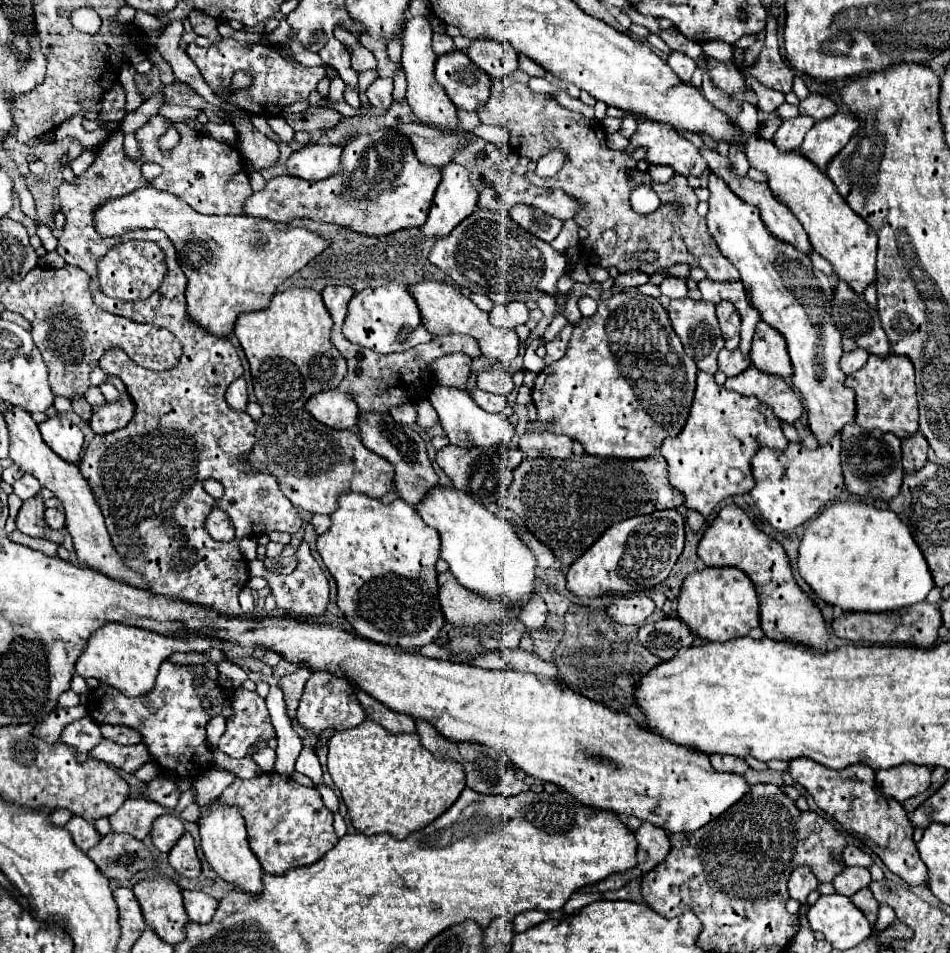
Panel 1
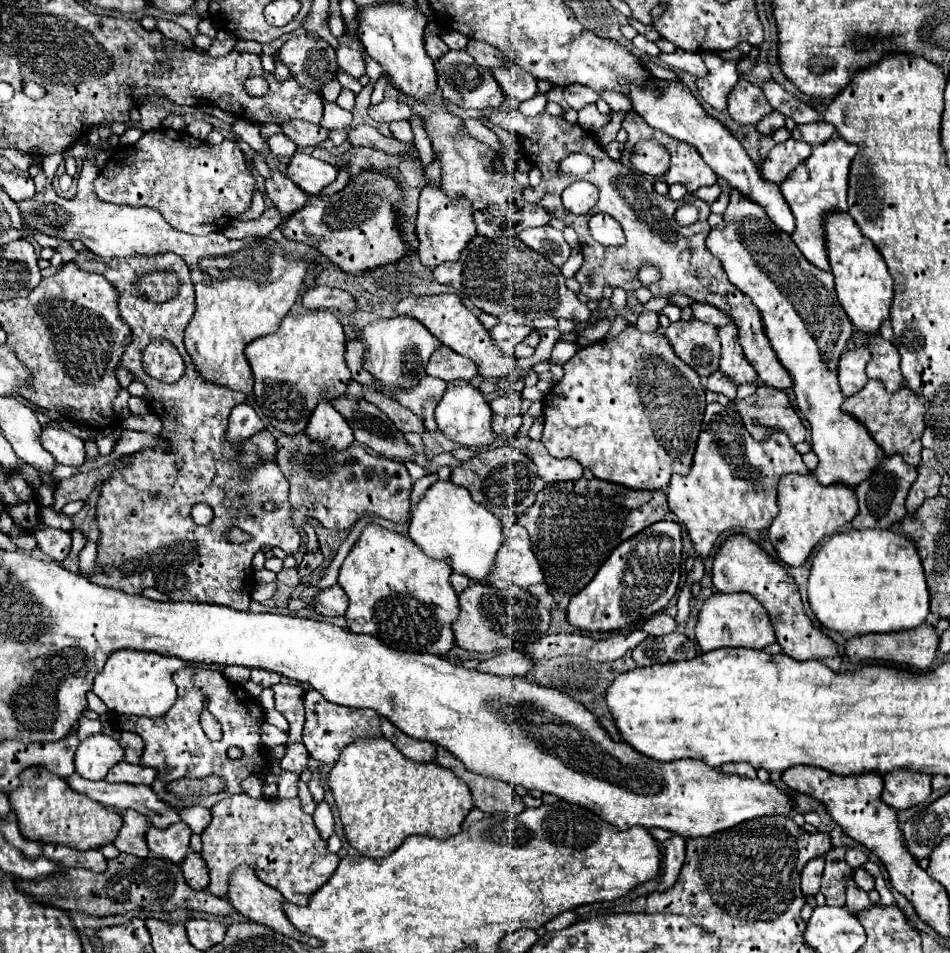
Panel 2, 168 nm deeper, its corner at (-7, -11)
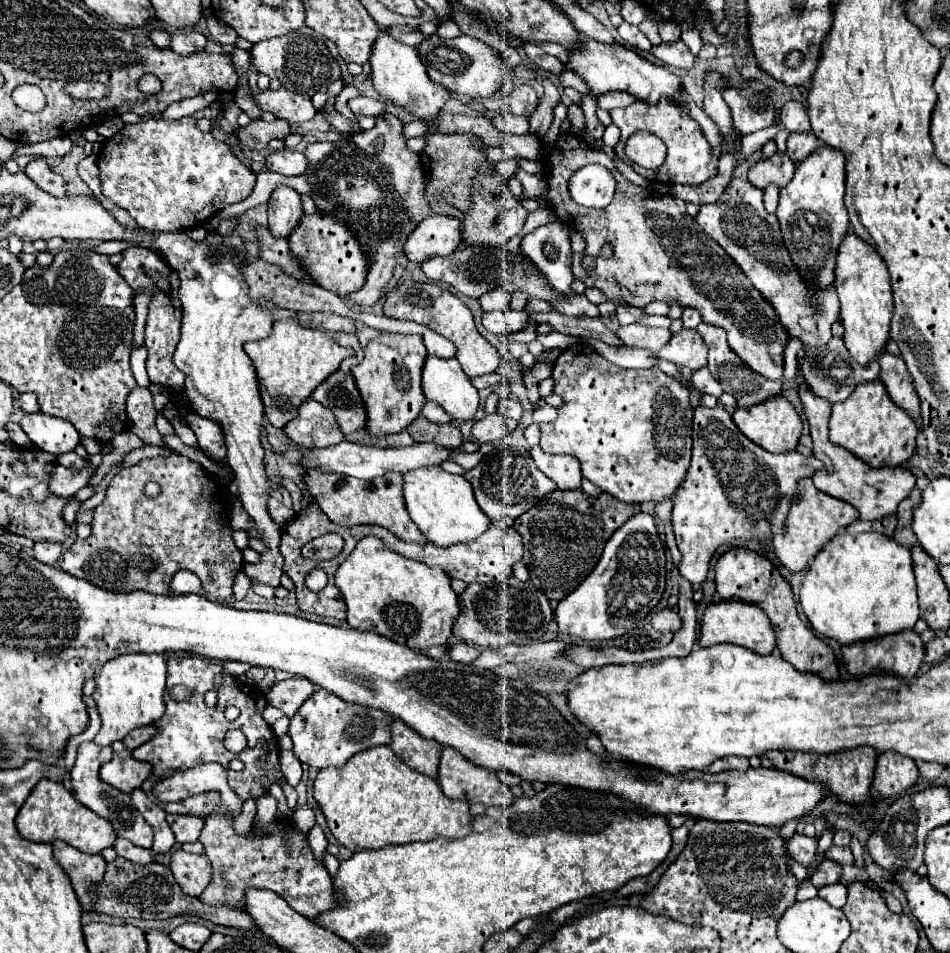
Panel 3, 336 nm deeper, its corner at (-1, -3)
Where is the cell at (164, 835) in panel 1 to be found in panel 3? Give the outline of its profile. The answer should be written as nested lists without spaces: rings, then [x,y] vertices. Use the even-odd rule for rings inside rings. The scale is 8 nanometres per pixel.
[[[84,741],[78,747],[78,757],[76,763],[70,771],[70,783],[74,789],[74,797],[84,803],[86,807],[90,807],[92,811],[96,811],[98,815],[102,815],[104,819],[108,819],[114,825],[114,831],[118,837],[124,837],[128,841],[132,841],[138,847],[152,847],[152,839],[154,839],[154,831],[152,827],[146,823],[146,819],[142,819],[142,815],[138,815],[138,811],[134,811],[134,807],[130,807],[130,803],[126,803],[126,793],[110,787],[108,783],[102,783],[98,777],[98,769],[112,759],[112,747],[110,745],[98,745],[94,741]]]

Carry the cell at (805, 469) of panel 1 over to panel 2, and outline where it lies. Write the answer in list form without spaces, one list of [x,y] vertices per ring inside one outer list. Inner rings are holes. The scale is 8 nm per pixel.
[[[812,473],[782,477],[778,483],[778,505],[780,513],[768,529],[768,535],[778,557],[790,567],[802,567],[824,537],[832,537],[840,527],[844,527],[858,515],[858,503],[852,489],[844,485],[840,487],[840,483],[822,487],[820,483],[816,483],[816,477]]]

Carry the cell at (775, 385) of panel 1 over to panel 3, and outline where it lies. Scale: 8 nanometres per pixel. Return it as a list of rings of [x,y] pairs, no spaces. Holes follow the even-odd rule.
[[[782,395],[770,397],[762,403],[746,407],[746,409],[738,409],[732,415],[732,419],[738,425],[738,429],[748,435],[748,439],[752,439],[754,443],[758,443],[760,447],[764,447],[766,451],[772,451],[772,453],[782,453],[782,451],[788,451],[788,449],[796,449],[798,437],[802,435],[800,417],[794,411],[794,407],[790,405],[790,401]]]

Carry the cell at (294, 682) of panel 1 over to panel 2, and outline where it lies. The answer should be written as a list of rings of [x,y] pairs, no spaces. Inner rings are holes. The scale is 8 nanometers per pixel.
[[[296,743],[296,745],[290,745],[288,751],[286,751],[286,757],[280,761],[280,767],[284,771],[292,771],[292,773],[302,773],[306,771],[308,767],[308,751],[302,743]]]

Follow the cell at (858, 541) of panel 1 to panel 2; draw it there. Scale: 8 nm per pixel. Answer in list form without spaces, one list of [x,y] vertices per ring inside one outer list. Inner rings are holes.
[[[852,529],[826,539],[816,557],[812,557],[812,569],[808,577],[808,603],[822,627],[838,631],[846,639],[866,633],[894,633],[914,629],[922,625],[930,613],[930,593],[914,543],[904,539],[904,535],[882,529]]]

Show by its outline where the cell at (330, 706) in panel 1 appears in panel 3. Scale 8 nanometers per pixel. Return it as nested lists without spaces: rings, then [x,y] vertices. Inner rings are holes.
[[[316,689],[300,707],[300,711],[290,719],[290,737],[294,743],[296,757],[316,769],[324,769],[330,765],[344,765],[354,753],[364,751],[374,745],[390,743],[390,723],[394,719],[380,711],[354,703],[346,703],[332,695],[330,691]]]

